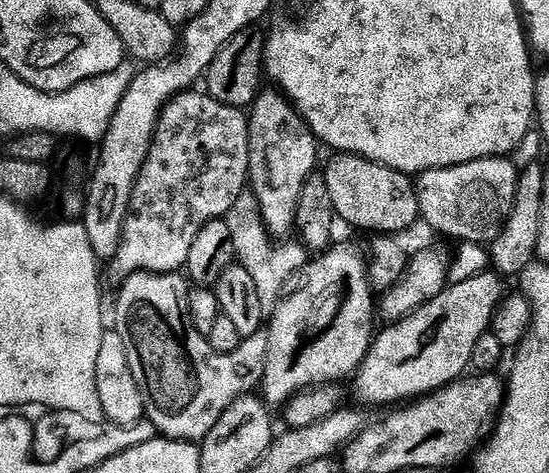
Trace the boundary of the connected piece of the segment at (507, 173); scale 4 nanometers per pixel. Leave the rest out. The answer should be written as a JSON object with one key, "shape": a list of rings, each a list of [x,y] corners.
{"shape":[[[508,156],[503,157],[484,157],[471,163],[463,163],[455,167],[446,169],[432,169],[419,177],[419,196],[421,198],[421,217],[437,233],[446,233],[449,237],[454,237],[457,243],[468,243],[481,246],[481,235],[483,235],[483,213],[477,211],[481,207],[477,203],[477,197],[483,197],[487,193],[489,199],[487,205],[489,211],[493,209],[506,209],[508,213],[513,211],[513,202],[517,199],[517,183],[519,180],[519,169],[512,165]]]}

